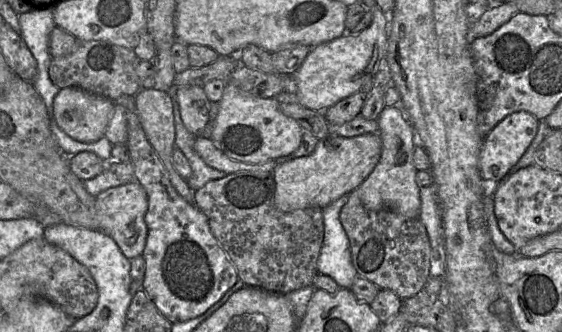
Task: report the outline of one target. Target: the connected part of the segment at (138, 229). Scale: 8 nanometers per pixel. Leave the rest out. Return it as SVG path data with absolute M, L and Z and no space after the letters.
M130 181L99 193L95 197L95 205L100 222L100 230L117 243L128 259L131 260L141 256L146 245L148 233L145 223L145 214L148 209L145 189L137 181Z

